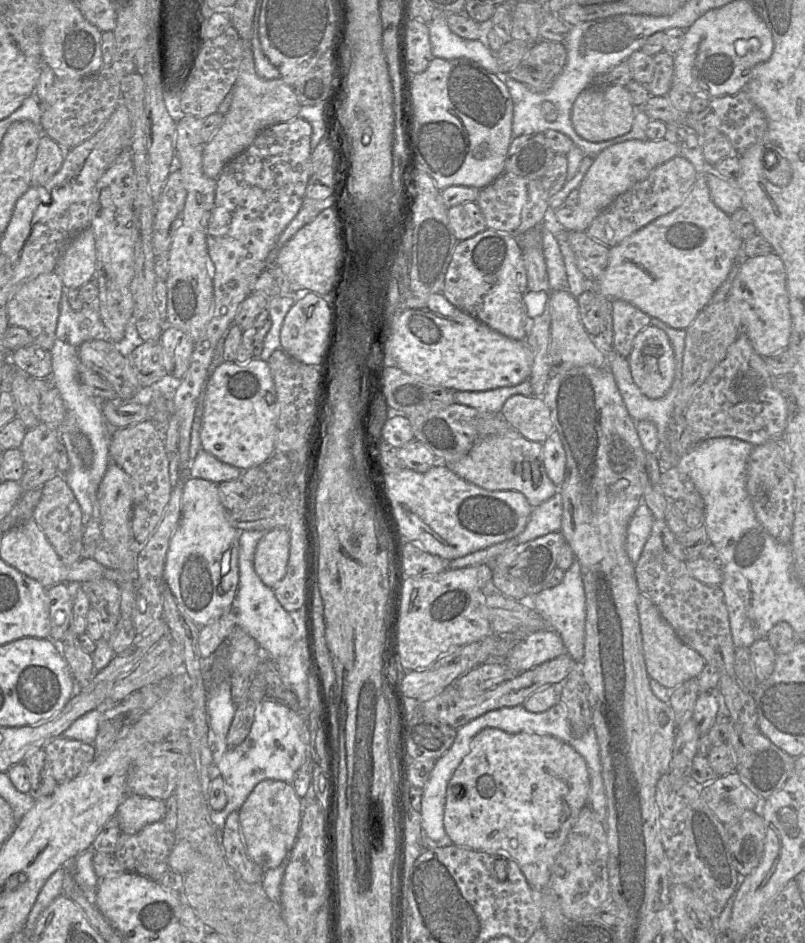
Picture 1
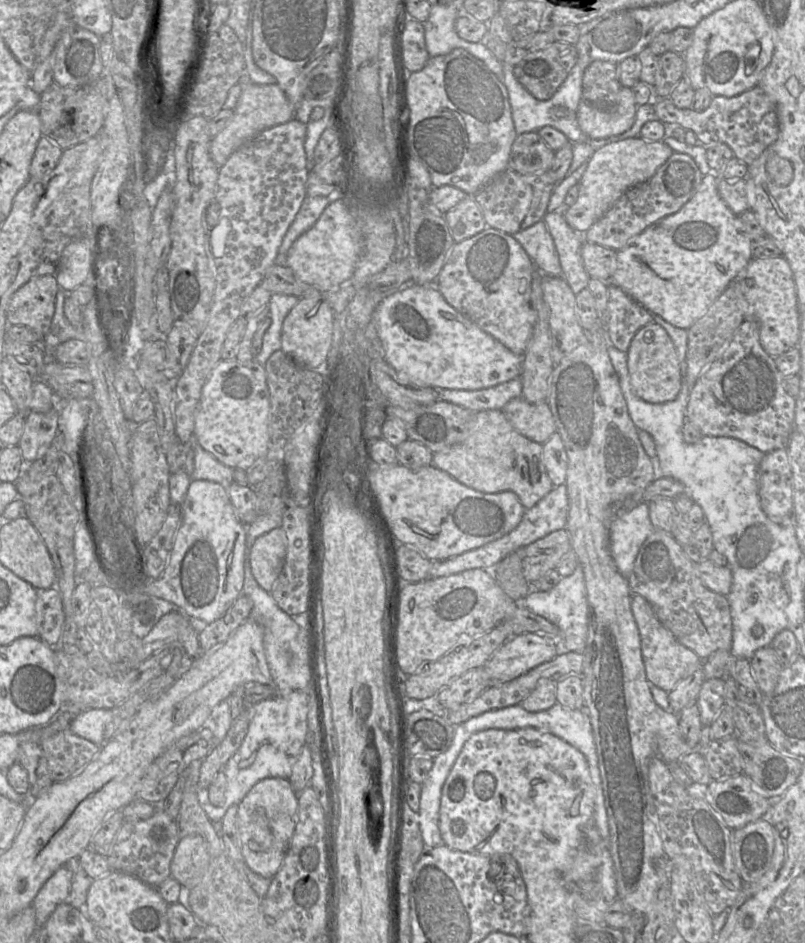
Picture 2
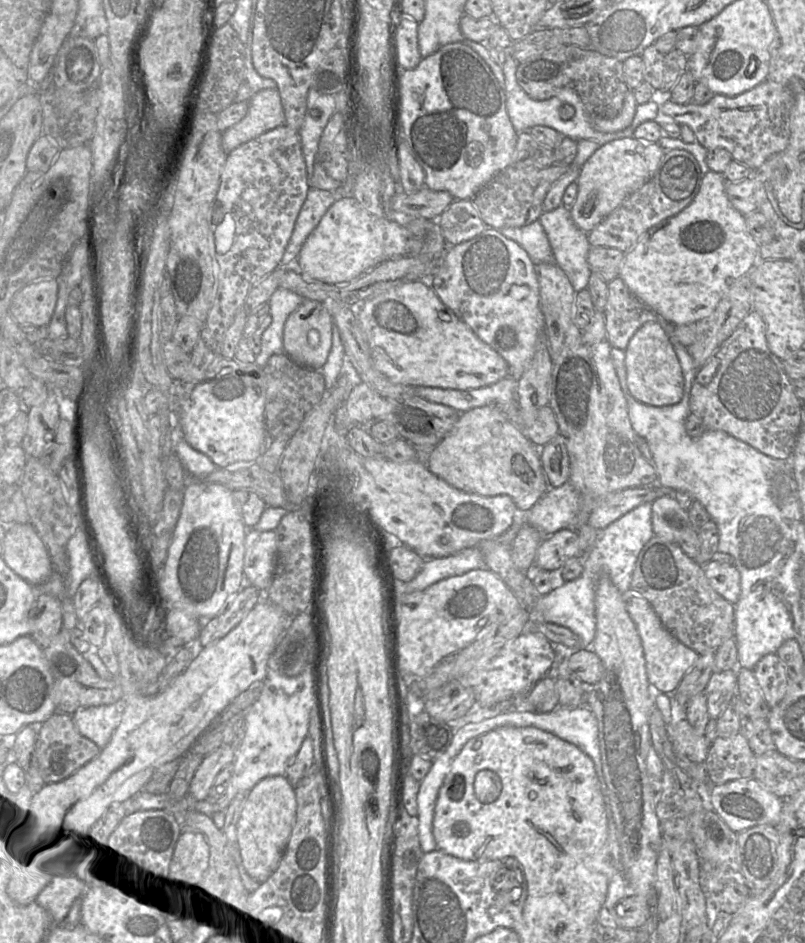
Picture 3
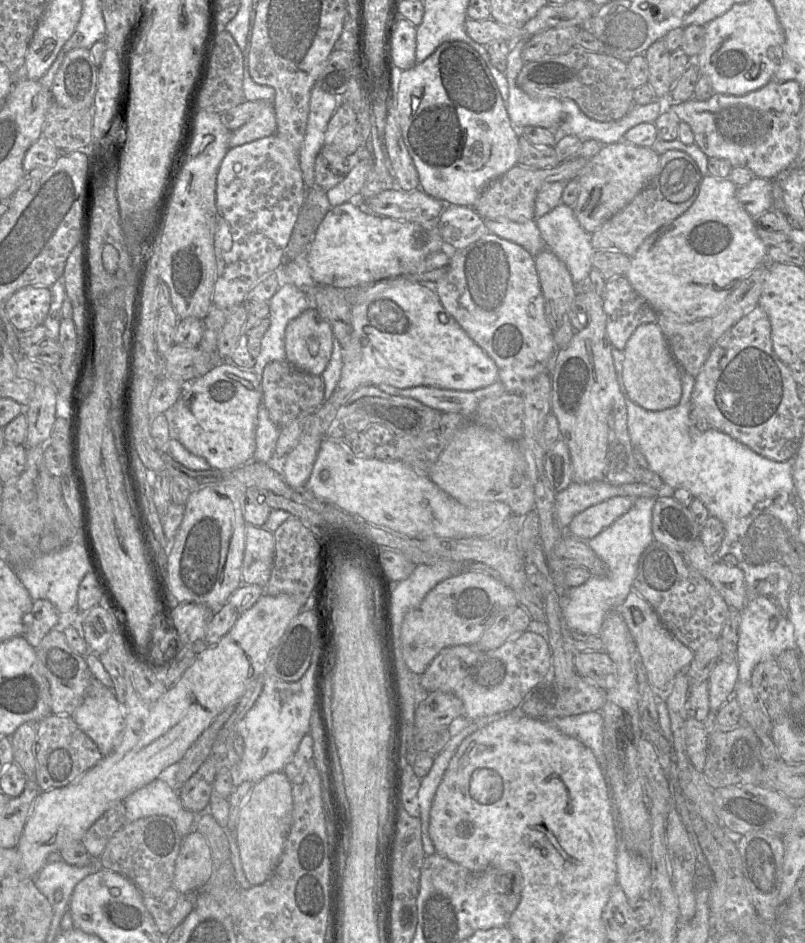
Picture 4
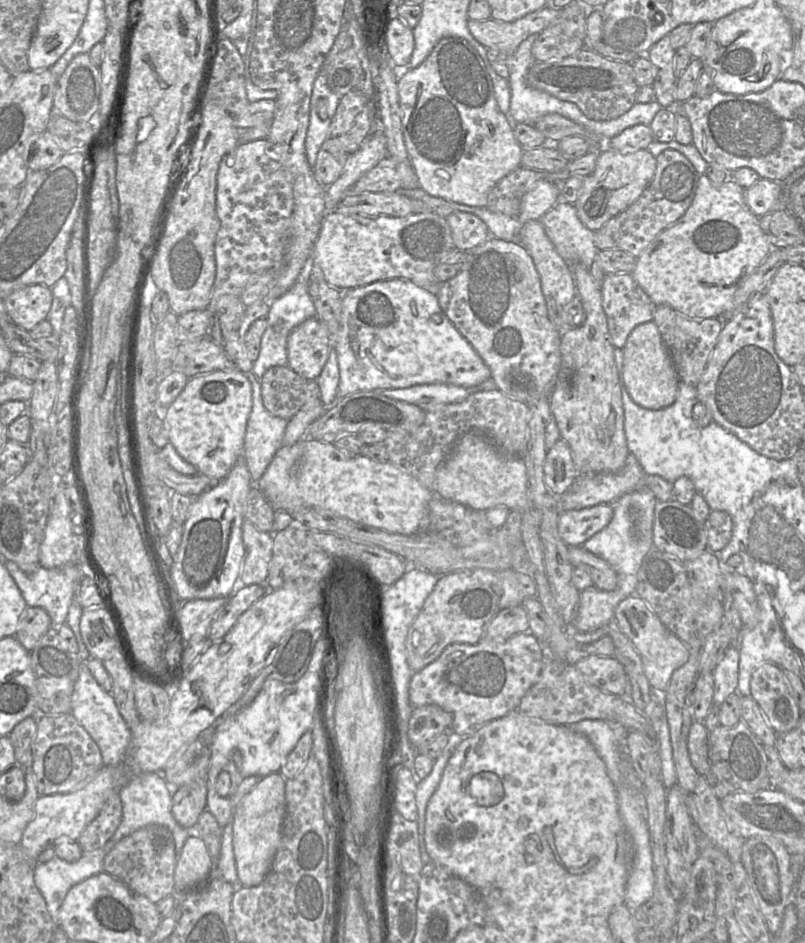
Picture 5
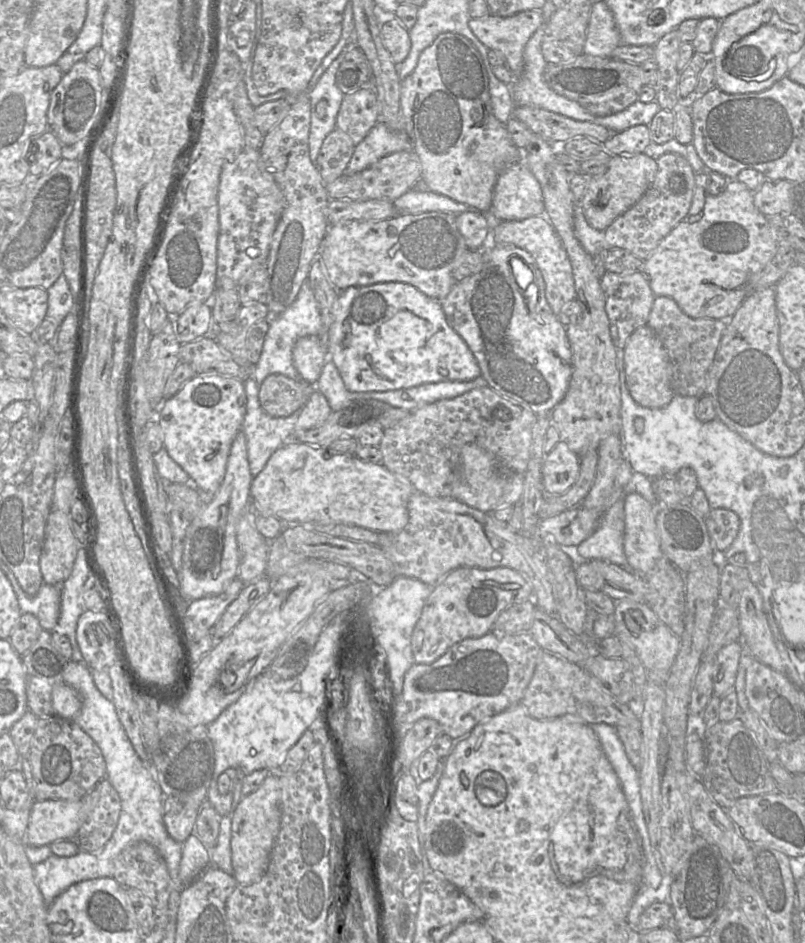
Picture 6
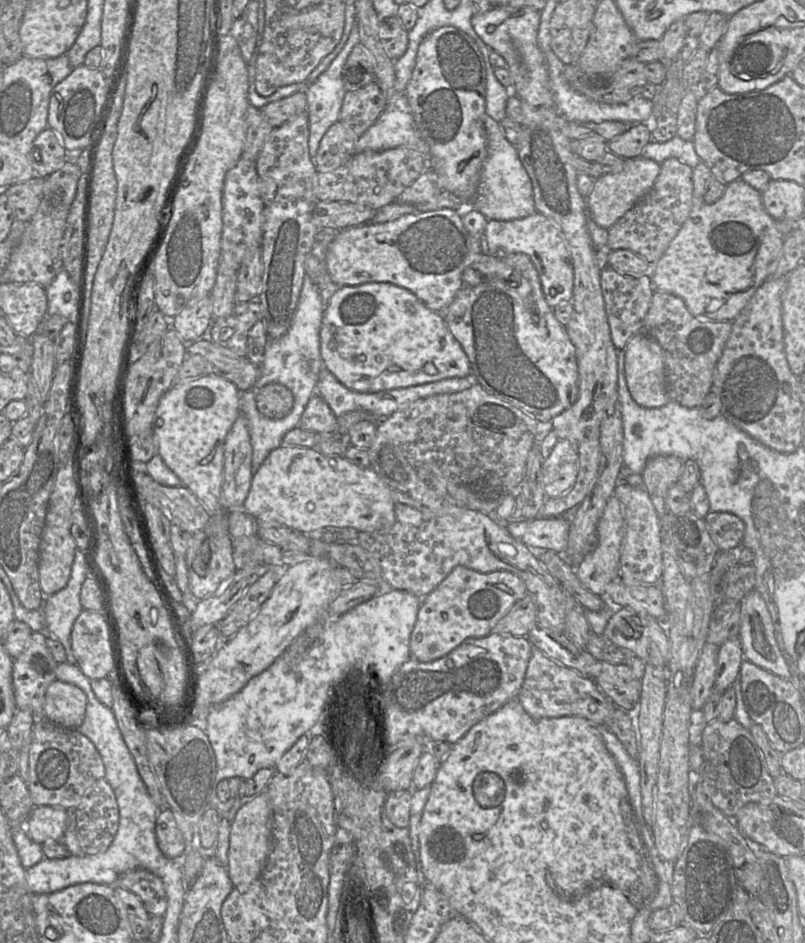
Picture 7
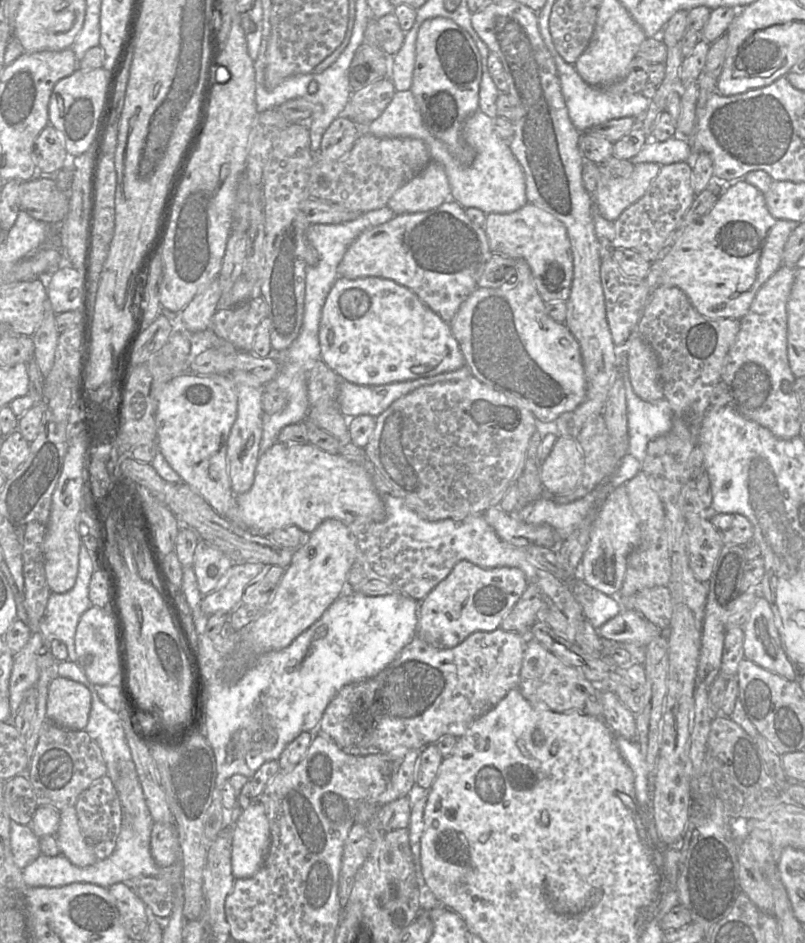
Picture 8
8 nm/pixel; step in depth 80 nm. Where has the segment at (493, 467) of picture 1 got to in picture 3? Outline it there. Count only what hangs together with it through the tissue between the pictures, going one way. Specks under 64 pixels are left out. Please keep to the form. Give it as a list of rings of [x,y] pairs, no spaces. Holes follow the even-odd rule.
[[[495,405],[478,407],[462,413],[453,429],[433,449],[427,466],[433,474],[463,492],[489,497],[510,496],[519,513],[531,509],[549,489],[541,464],[540,447],[526,438]]]

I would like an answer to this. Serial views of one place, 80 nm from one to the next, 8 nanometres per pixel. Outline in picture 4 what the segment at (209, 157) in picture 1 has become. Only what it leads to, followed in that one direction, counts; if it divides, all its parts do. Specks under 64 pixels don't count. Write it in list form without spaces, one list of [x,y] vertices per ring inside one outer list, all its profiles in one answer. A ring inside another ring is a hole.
[[[273,102],[265,104],[243,126],[231,132],[229,147],[236,147],[276,133],[276,117]]]

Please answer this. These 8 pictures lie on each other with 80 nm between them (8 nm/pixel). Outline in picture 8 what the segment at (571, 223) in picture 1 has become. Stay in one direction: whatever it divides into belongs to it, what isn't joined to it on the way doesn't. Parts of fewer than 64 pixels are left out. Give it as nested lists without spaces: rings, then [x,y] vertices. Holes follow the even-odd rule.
[[[652,162],[634,164],[629,177],[614,177],[607,183],[598,183],[595,192],[591,194],[600,215],[615,222],[626,208],[647,192],[660,168],[660,165]]]

